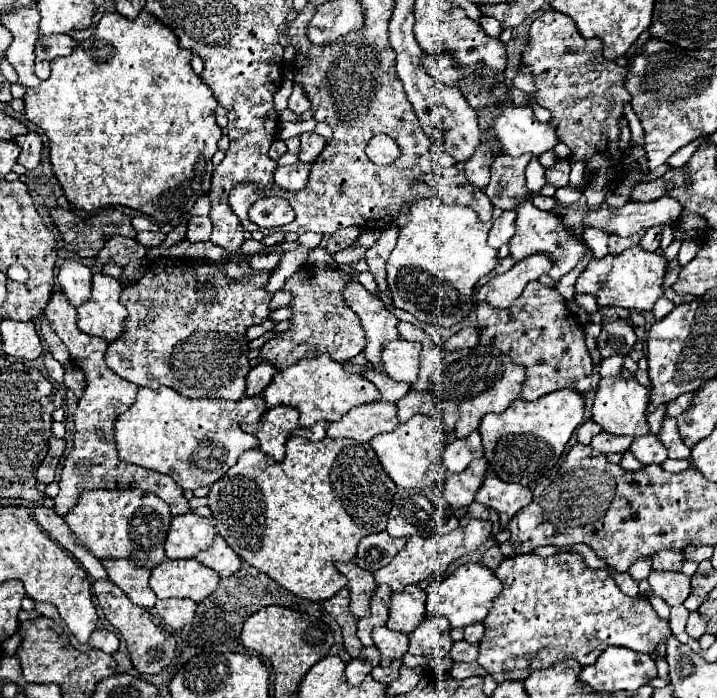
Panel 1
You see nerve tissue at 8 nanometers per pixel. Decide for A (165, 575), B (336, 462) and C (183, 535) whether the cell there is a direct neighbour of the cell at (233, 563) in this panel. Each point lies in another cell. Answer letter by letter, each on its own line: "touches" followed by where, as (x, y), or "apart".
A: touches (207, 566)
B: touches (230, 546)
C: touches (208, 547)

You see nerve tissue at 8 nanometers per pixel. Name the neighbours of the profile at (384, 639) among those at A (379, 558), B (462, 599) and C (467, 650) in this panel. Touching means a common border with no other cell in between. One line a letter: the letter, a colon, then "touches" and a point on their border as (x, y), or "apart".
A: apart
B: apart
C: apart

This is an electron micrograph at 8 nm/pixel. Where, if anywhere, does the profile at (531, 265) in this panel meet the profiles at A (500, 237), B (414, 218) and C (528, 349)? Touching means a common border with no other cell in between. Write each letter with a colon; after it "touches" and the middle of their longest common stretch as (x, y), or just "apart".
A: apart
B: touches (473, 296)
C: touches (511, 304)

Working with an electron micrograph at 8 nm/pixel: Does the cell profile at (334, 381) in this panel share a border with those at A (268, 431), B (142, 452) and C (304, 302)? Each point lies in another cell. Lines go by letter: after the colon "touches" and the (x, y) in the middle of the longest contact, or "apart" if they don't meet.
A: touches (289, 405)
B: touches (264, 400)
C: touches (314, 357)

